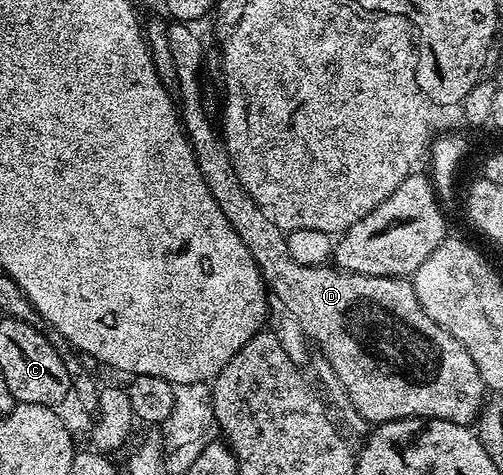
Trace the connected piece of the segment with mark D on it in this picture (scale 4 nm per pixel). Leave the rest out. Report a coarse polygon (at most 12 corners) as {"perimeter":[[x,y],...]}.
{"perimeter":[[168,26],[177,110],[268,292],[371,425],[471,425],[485,384],[414,282],[306,267],[249,197]]}

